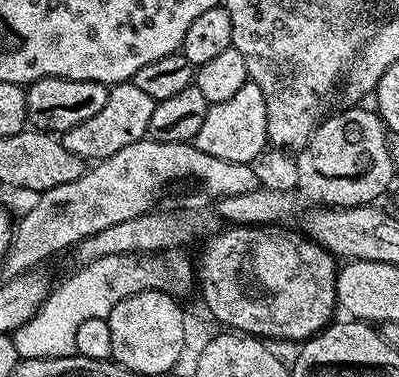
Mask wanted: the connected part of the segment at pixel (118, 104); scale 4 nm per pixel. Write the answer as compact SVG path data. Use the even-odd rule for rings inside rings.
M132 81L128 83L114 83L109 87L107 105L95 113L95 117L87 117L87 121L79 121L71 129L67 129L61 136L63 149L75 153L86 161L100 161L111 157L111 153L119 153L126 145L146 138L151 125L151 113L155 113L157 100L147 97L139 85Z

